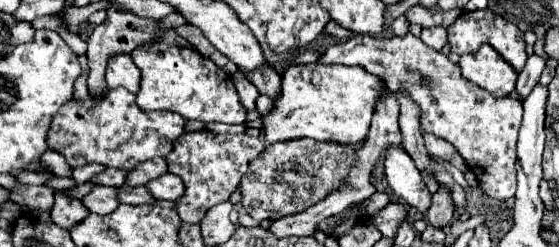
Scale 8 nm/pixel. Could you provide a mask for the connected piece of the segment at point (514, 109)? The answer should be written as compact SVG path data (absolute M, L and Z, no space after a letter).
M354 36L348 42L330 46L322 58L322 64L360 66L370 74L388 82L392 92L406 90L420 108L420 124L426 132L432 132L448 140L460 156L466 160L478 178L478 188L492 198L508 200L516 192L516 138L522 122L522 102L514 98L494 98L484 88L462 78L460 68L448 60L442 52L428 48L420 38L412 36Z

